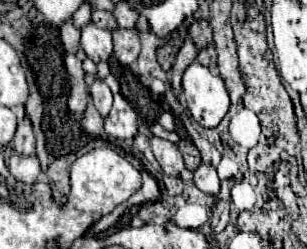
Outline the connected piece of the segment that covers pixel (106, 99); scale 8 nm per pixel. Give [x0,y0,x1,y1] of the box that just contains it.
[89,79,113,117]

